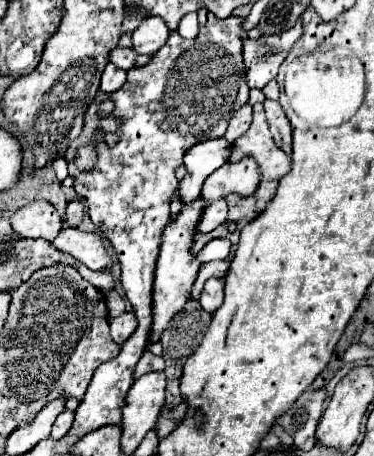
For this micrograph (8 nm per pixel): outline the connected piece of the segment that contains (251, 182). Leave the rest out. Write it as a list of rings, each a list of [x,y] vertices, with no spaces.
[[[243,158],[237,164],[225,162],[221,168],[205,178],[201,198],[205,204],[209,204],[217,198],[225,198],[225,194],[229,192],[253,194],[253,190],[257,190],[257,178],[259,174],[253,158]]]

